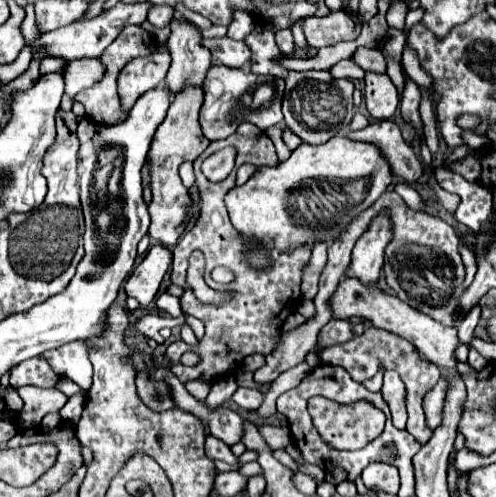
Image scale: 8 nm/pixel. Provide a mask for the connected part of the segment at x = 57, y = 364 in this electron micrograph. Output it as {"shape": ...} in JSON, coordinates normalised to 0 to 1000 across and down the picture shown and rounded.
{"shape":[[[155,684],[91,710],[95,730],[111,746],[111,755],[131,755],[151,767],[167,787],[183,779],[188,738],[179,730],[175,686]]]}

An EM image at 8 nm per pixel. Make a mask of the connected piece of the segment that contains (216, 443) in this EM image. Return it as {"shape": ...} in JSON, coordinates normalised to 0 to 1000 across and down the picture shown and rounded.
{"shape":[[[417,879],[413,911],[421,915],[421,924],[446,924],[454,932],[478,932],[478,920],[466,911],[466,903],[454,891],[446,891],[438,879]]]}

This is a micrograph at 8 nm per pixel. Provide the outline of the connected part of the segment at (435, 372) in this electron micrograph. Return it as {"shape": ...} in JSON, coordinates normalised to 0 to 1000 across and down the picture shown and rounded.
{"shape":[[[736,662],[736,670],[728,678],[708,678],[704,686],[688,690],[688,694],[663,694],[647,706],[647,722],[651,730],[659,734],[675,734],[675,738],[692,738],[708,759],[712,767],[736,767],[744,759],[752,759],[752,746],[760,746],[764,738],[772,738],[776,746],[780,742],[792,742],[804,751],[808,767],[817,771],[817,815],[821,815],[821,831],[825,831],[825,843],[821,843],[821,867],[849,891],[857,895],[873,871],[873,863],[861,859],[857,851],[857,827],[853,827],[853,799],[861,787],[869,787],[881,771],[881,763],[889,759],[889,746],[881,734],[865,730],[865,726],[853,726],[841,710],[841,702],[821,690],[817,682],[784,670],[784,666],[768,666],[768,662]]]}

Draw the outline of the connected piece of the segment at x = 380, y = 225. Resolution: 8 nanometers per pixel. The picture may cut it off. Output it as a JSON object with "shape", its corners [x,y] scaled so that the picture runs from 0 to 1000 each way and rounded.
{"shape":[[[768,433],[768,441],[756,441],[752,457],[716,489],[696,557],[724,561],[732,573],[756,573],[772,537],[772,505],[788,477],[788,449]]]}

